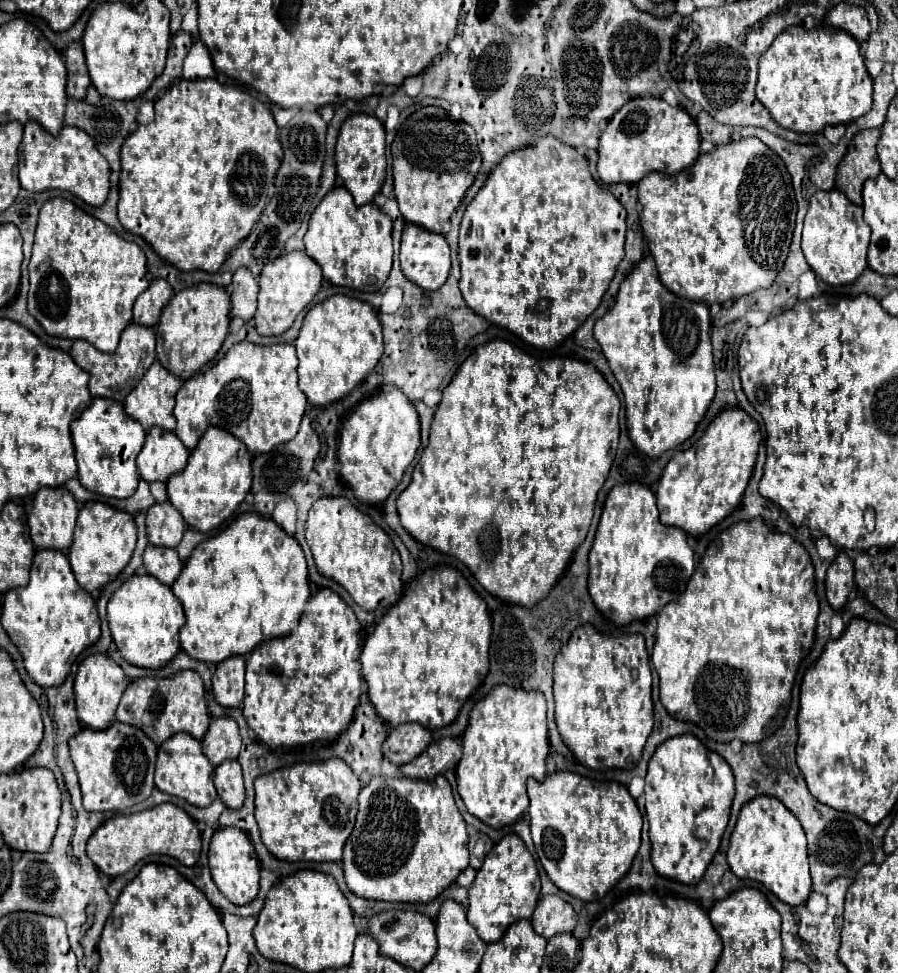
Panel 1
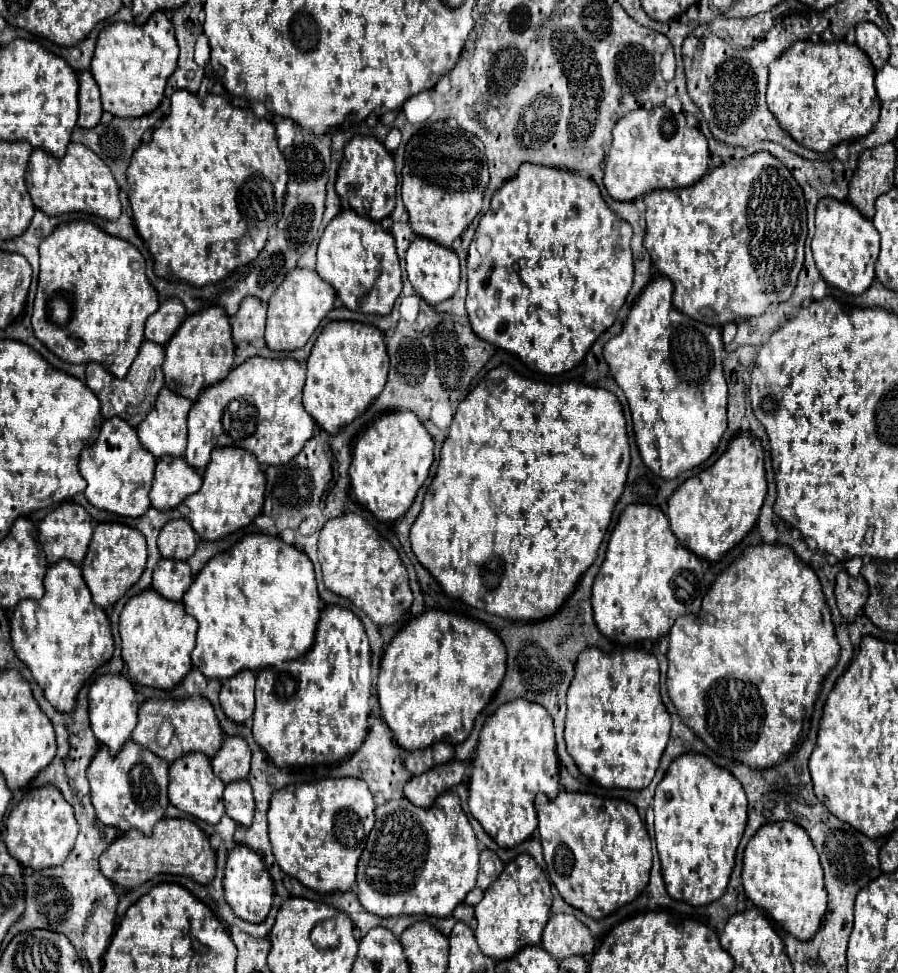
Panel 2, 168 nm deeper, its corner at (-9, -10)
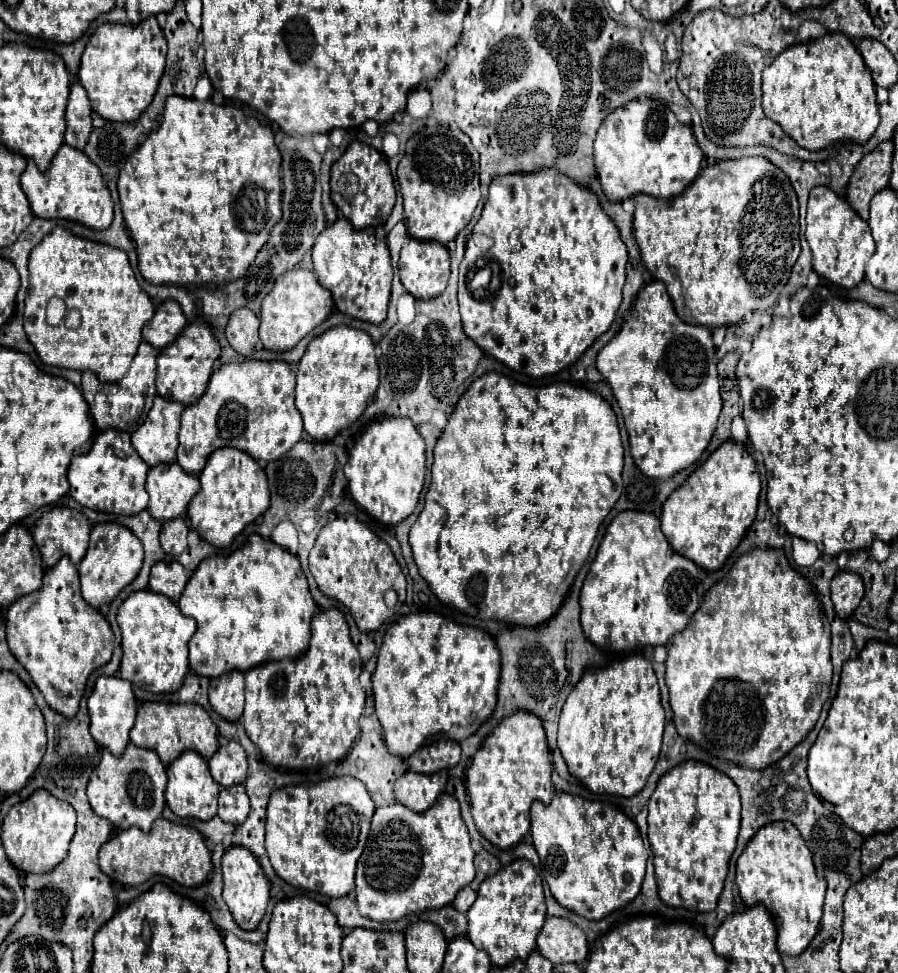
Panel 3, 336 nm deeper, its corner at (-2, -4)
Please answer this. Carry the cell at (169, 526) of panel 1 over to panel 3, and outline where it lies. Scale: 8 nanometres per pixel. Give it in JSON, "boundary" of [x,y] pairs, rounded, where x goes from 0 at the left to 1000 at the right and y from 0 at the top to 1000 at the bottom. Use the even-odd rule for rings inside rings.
{"boundary":[[[205,533],[185,535],[185,538],[180,540],[180,546],[178,546],[180,564],[183,564],[187,570],[200,570],[200,568],[209,562],[207,550],[209,550],[209,540],[205,538]]]}

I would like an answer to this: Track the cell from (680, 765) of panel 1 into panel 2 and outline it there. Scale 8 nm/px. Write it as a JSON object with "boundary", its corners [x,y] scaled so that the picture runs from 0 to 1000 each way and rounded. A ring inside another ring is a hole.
{"boundary":[[[756,776],[729,811],[729,864],[743,918],[767,930],[790,930],[807,914],[818,875],[832,846],[832,821],[825,805],[790,778]]]}

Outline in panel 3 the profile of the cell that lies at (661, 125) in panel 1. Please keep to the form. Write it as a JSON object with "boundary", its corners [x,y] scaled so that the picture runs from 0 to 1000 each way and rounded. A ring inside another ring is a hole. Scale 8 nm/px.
{"boundary":[[[708,102],[679,116],[661,145],[661,172],[679,207],[695,207],[710,198],[728,202],[759,198],[777,182],[782,163],[782,153],[768,128],[757,126],[742,106],[728,102]]]}

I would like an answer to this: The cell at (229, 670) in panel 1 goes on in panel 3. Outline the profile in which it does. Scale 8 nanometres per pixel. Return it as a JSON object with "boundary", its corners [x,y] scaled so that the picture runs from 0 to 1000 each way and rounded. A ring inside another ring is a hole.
{"boundary":[[[249,692],[249,696],[234,698],[232,718],[245,737],[265,741],[272,731],[272,692]]]}

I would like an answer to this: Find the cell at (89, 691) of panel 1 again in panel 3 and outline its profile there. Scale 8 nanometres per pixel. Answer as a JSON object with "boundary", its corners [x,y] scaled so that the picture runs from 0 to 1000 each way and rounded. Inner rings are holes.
{"boundary":[[[131,694],[127,696],[109,696],[102,714],[98,716],[98,731],[100,731],[100,753],[105,762],[118,770],[122,770],[129,778],[134,778],[145,764],[145,749],[149,747],[149,737],[154,731],[154,720],[149,716],[147,704]]]}

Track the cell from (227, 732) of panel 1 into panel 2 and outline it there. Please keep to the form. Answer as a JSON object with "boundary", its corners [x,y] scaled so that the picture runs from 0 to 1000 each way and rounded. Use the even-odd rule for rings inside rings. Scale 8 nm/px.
{"boundary":[[[251,757],[246,770],[235,780],[237,792],[242,799],[246,799],[248,805],[257,805],[264,801],[275,801],[277,797],[277,782],[280,772],[271,757]]]}

